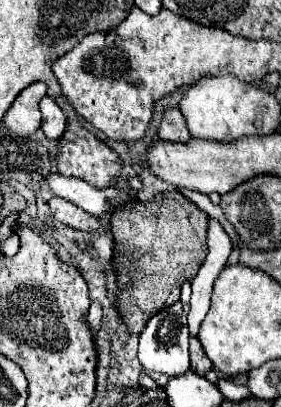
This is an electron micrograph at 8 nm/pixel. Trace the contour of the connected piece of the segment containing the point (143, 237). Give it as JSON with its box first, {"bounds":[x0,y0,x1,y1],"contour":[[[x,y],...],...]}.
{"bounds":[110,192,208,334],"contour":[[[160,192],[148,202],[130,202],[114,208],[110,232],[114,238],[112,262],[116,266],[116,308],[130,334],[140,334],[146,322],[180,298],[180,286],[192,280],[206,254],[208,214],[198,210],[180,192]]]}

